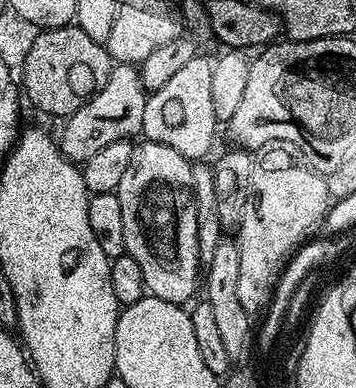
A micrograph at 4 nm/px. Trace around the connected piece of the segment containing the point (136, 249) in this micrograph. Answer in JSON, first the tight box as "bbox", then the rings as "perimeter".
{"bbox":[116,141,200,305],"perimeter":[[[142,141],[142,144],[139,142],[134,148],[132,162],[129,163],[116,192],[120,201],[120,214],[124,217],[126,254],[131,255],[140,264],[147,292],[179,305],[189,304],[195,298],[194,290],[197,287],[199,290],[200,287],[196,201],[193,195],[191,164],[191,160],[176,153],[176,149],[168,149],[168,145],[149,141]]]}

